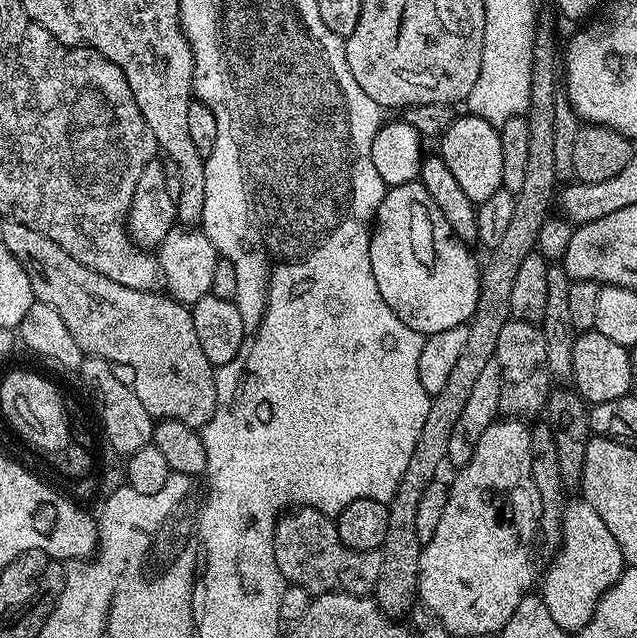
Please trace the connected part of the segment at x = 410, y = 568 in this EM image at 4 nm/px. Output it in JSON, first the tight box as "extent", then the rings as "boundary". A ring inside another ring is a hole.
{"extent":[375,19,559,618],"boundary":[[[542,19],[536,25],[533,33],[533,53],[531,54],[531,98],[527,119],[531,130],[531,146],[527,154],[527,170],[523,174],[523,186],[515,193],[515,214],[511,214],[511,222],[504,232],[503,238],[488,253],[489,261],[480,265],[481,281],[479,282],[479,298],[469,321],[467,346],[463,346],[463,354],[455,362],[451,375],[443,385],[443,390],[429,401],[427,419],[423,422],[423,430],[419,430],[419,442],[415,442],[415,454],[411,454],[411,462],[407,462],[407,470],[403,470],[403,478],[399,478],[399,486],[395,486],[395,494],[387,501],[387,538],[383,538],[380,546],[381,565],[379,578],[375,589],[375,599],[386,616],[401,618],[401,615],[415,604],[417,579],[419,578],[419,558],[423,541],[415,530],[415,513],[419,507],[419,498],[423,498],[423,490],[438,479],[441,463],[447,460],[447,445],[451,443],[451,434],[455,431],[455,422],[459,422],[459,414],[463,414],[463,406],[467,406],[467,398],[479,379],[479,374],[487,362],[497,355],[499,333],[511,318],[511,285],[515,282],[515,274],[519,274],[519,266],[523,266],[523,258],[527,258],[537,247],[537,239],[542,224],[548,215],[549,203],[554,203],[555,189],[559,179],[555,170],[554,155],[554,123],[555,98],[559,93],[559,44],[553,33],[553,24]]]}

